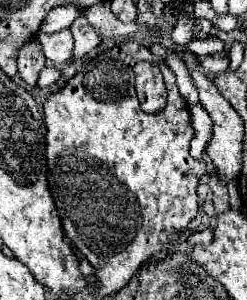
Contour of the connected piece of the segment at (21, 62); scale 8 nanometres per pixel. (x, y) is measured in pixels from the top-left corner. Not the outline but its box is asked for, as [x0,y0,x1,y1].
[18,40,44,86]

